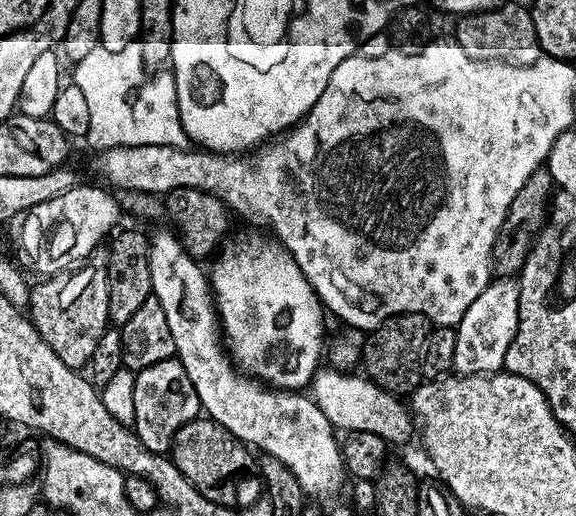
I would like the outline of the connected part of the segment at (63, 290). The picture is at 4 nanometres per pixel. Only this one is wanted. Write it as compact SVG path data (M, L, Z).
M81 264L56 277L49 276L29 292L27 317L33 327L51 344L51 352L74 368L88 367L99 336L110 325L109 320L109 272L104 265Z

